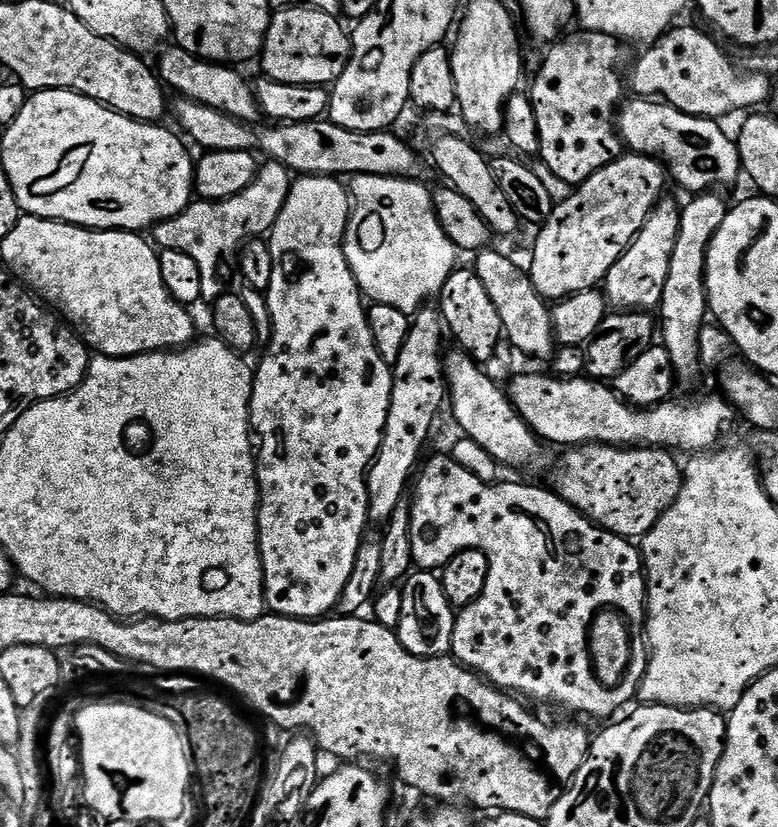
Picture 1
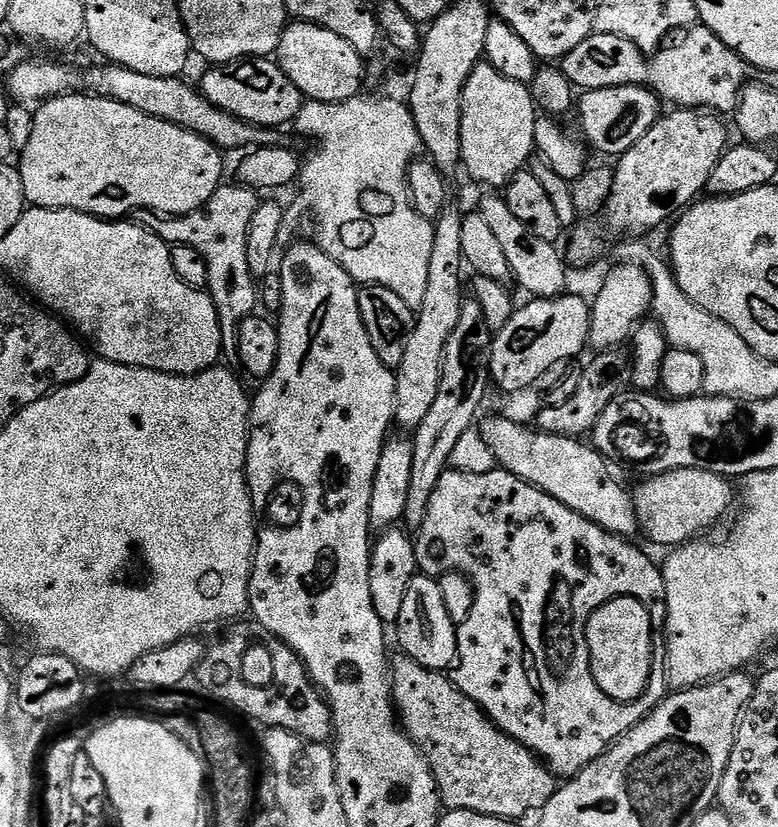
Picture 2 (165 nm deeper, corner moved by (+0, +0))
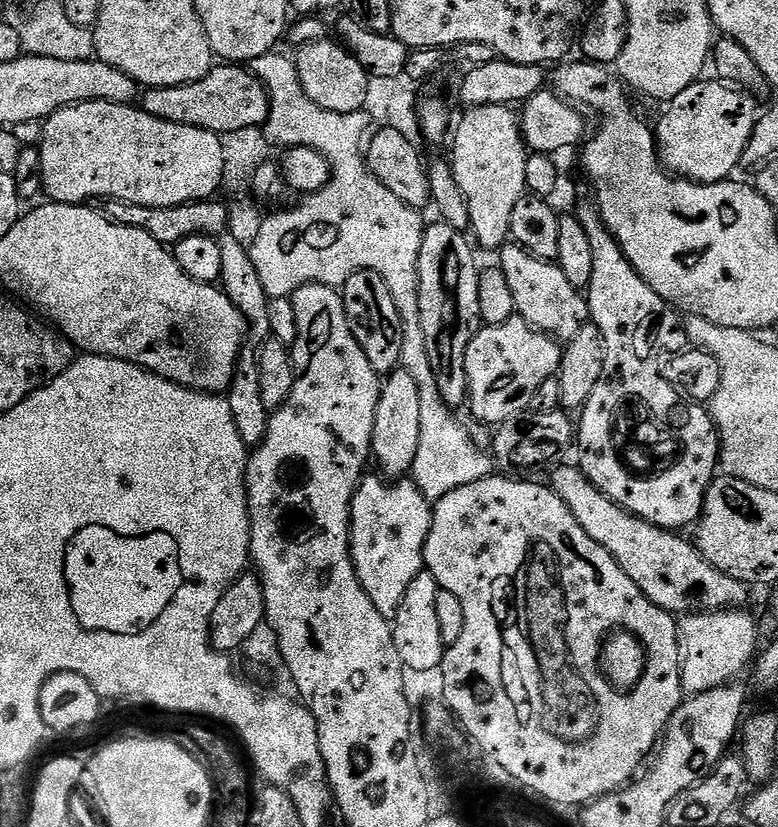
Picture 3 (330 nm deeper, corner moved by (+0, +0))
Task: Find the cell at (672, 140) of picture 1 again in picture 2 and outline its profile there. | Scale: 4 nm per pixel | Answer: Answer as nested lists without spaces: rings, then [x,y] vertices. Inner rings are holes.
[[[638,84],[585,91],[581,96],[584,97],[581,100],[579,97],[578,110],[580,106],[580,128],[585,136],[583,139],[591,151],[593,148],[611,158],[619,158],[634,147],[662,115],[662,104],[656,93]]]

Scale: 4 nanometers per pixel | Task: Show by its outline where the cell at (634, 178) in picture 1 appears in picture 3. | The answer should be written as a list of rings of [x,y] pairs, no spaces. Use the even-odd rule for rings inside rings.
[[[701,78],[690,85],[682,94],[678,94],[667,105],[660,125],[655,125],[656,150],[660,154],[660,163],[673,176],[685,180],[693,180],[695,184],[719,184],[727,181],[728,176],[737,167],[741,167],[744,151],[750,142],[750,134],[754,130],[758,119],[756,104],[751,100],[747,91],[736,86],[729,86],[719,79]]]

